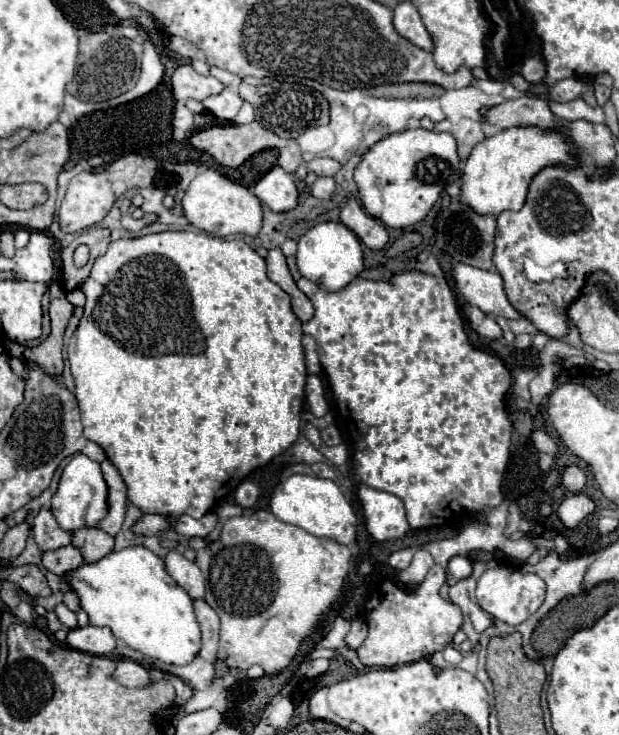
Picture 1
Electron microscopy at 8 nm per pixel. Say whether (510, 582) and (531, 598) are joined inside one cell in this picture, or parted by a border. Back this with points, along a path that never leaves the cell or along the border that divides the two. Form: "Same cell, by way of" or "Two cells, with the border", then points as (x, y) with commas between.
Same cell, by way of (534, 593)

